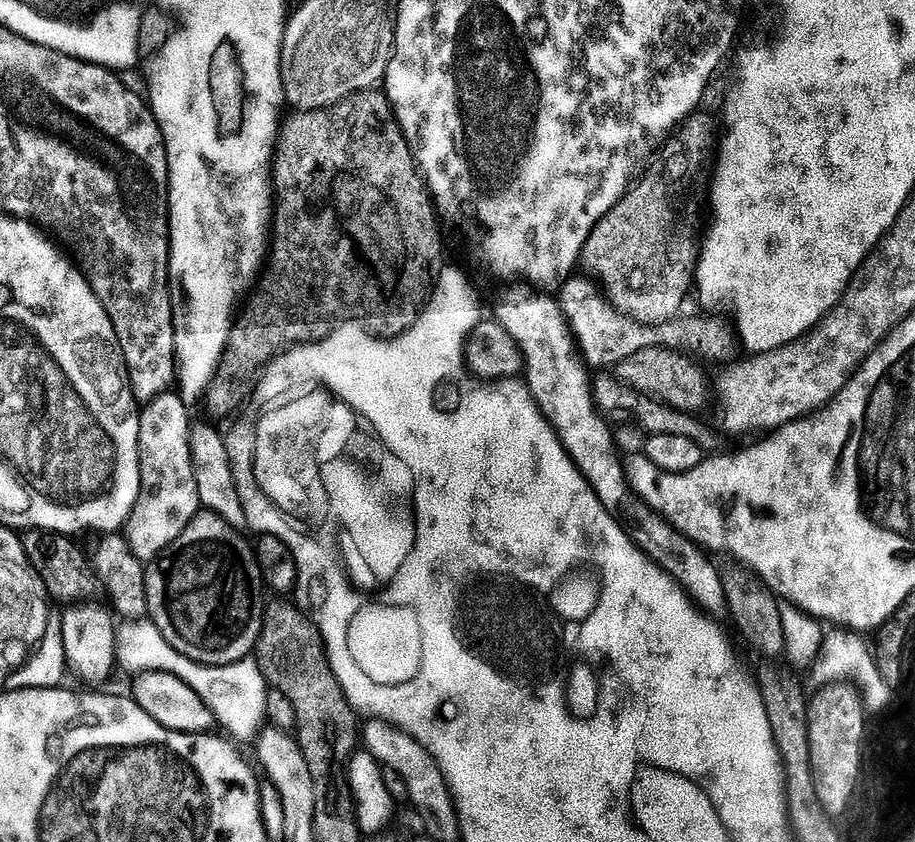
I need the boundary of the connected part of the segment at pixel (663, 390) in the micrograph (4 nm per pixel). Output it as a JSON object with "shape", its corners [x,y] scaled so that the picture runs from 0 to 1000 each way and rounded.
{"shape":[[[710,412],[697,416],[686,428],[672,435],[671,445],[680,455],[690,456],[693,463],[716,475],[722,475],[733,485],[753,492],[765,492],[774,480],[776,451],[774,456],[773,444],[754,424],[746,420],[749,420],[746,417],[738,413]]]}

